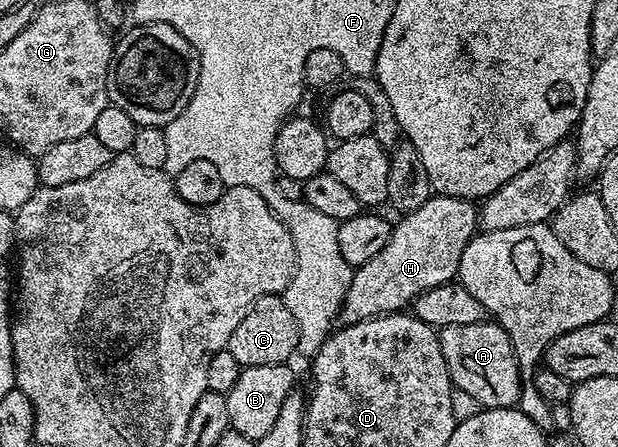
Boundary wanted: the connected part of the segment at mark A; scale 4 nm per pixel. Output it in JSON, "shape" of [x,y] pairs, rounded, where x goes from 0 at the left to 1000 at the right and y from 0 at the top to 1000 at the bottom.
{"shape":[[[798,716],[717,729],[712,754],[718,814],[725,814],[735,870],[757,877],[769,904],[790,917],[837,911],[846,850],[838,830],[828,761],[812,729]]]}

